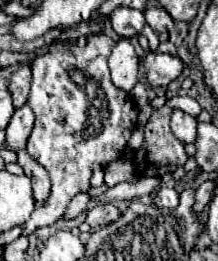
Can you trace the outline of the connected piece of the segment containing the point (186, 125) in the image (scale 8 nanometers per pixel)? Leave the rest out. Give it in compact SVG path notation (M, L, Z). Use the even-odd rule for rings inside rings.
M178 108L172 110L170 128L172 128L174 136L176 136L180 142L184 142L184 144L196 140L196 120L194 120L190 114L186 114L186 112L178 110Z

